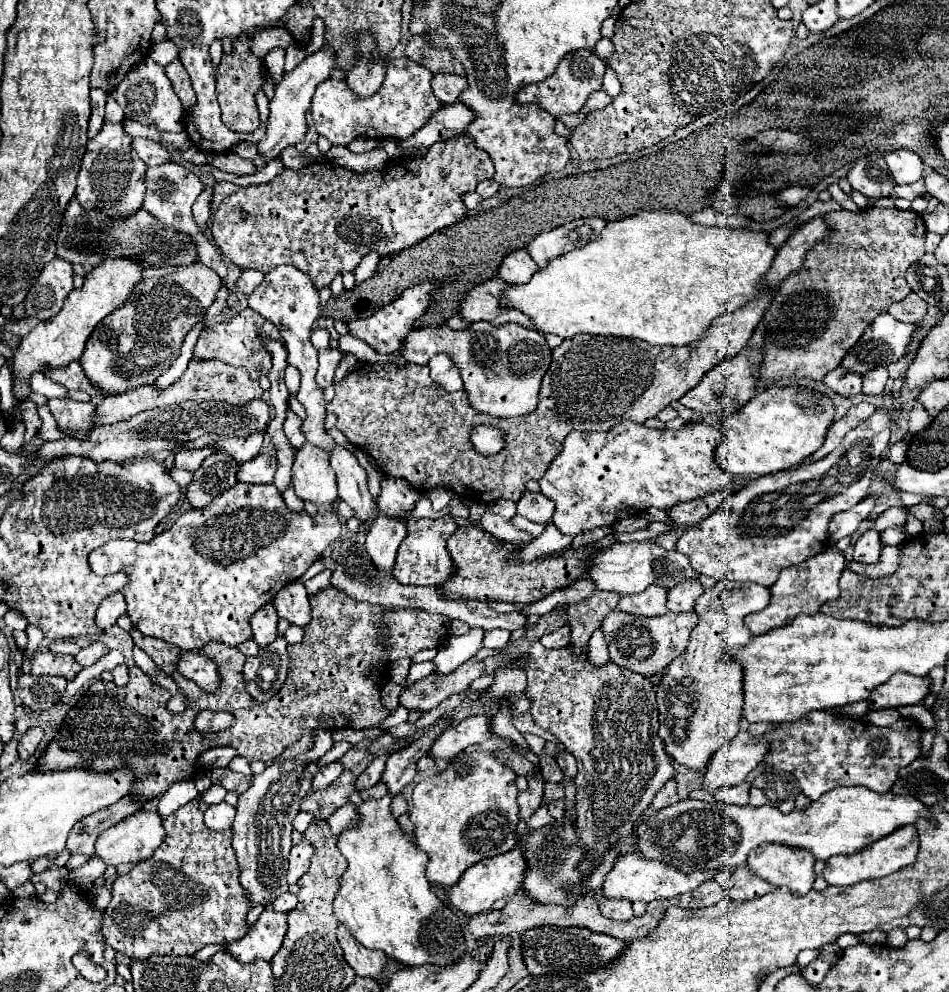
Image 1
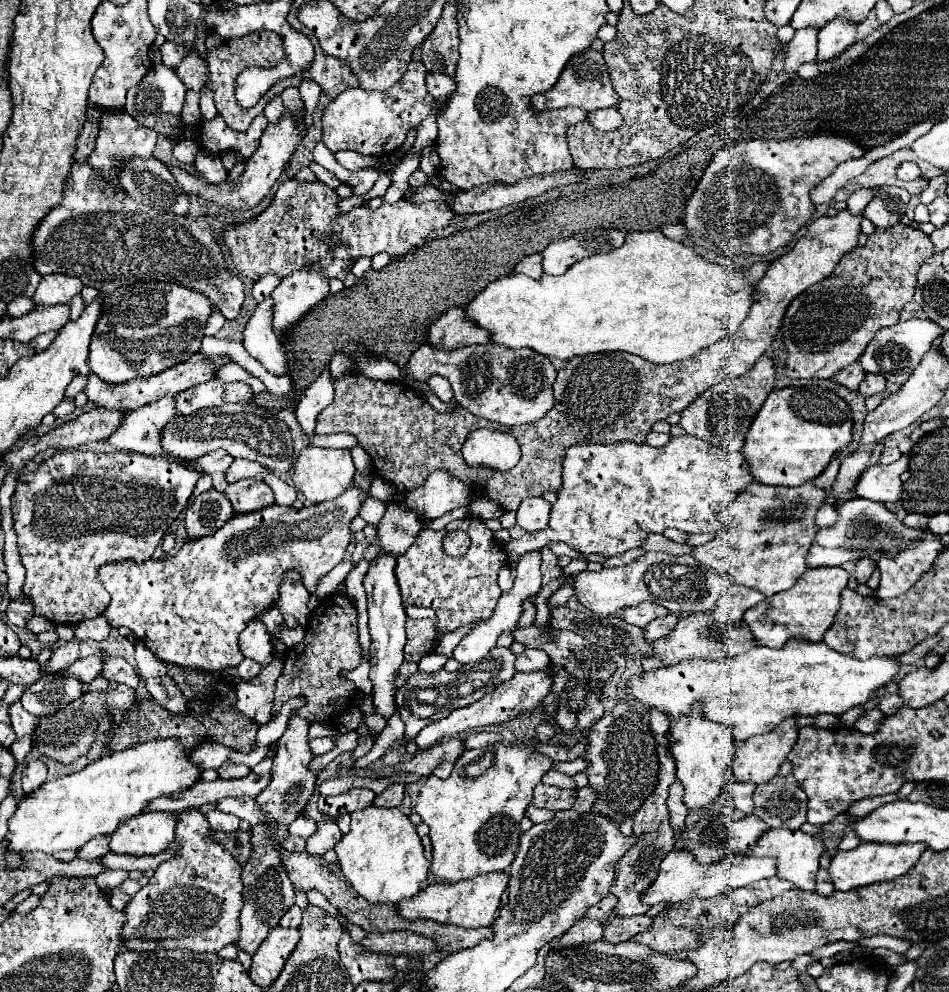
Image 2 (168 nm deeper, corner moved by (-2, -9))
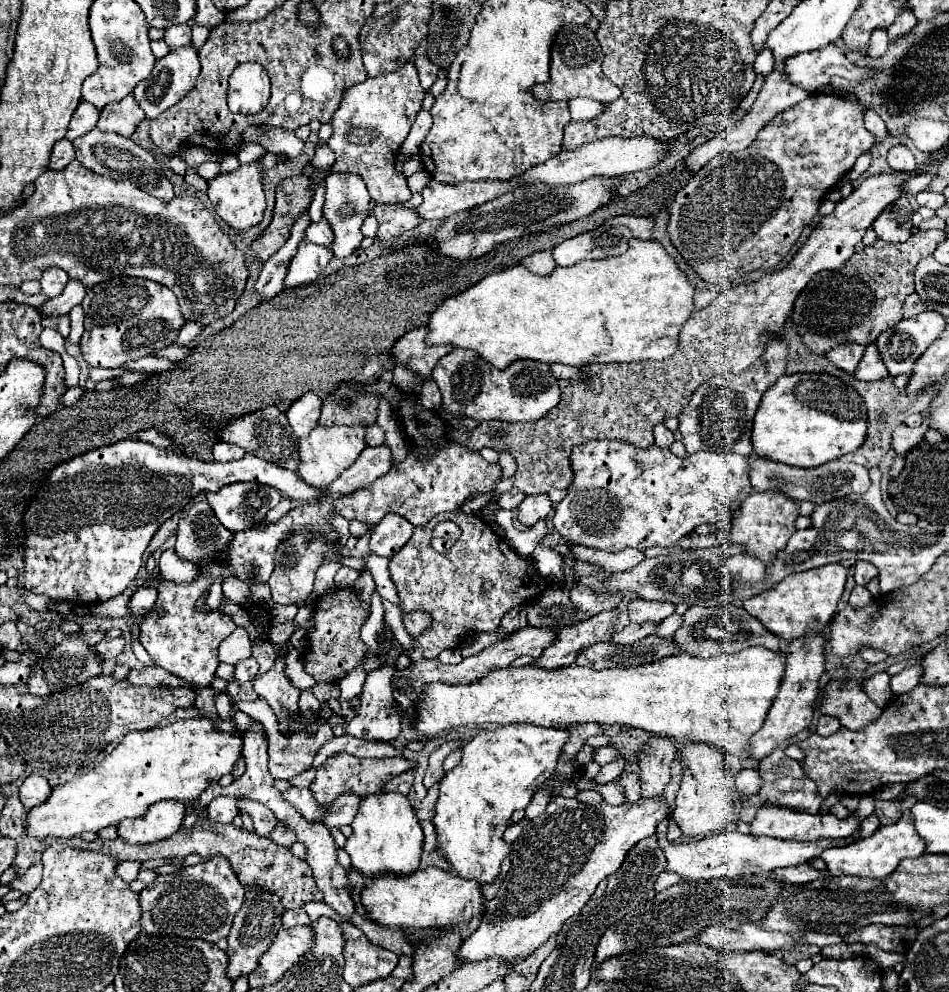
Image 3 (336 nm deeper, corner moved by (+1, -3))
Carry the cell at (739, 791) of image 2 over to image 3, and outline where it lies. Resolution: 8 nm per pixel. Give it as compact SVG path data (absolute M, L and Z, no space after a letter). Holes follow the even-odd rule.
M742 769L738 775L736 775L736 789L744 795L754 795L758 793L762 787L762 779L758 775L756 769Z

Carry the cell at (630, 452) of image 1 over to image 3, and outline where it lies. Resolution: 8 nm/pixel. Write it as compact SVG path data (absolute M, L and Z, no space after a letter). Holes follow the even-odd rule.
M604 439L574 447L572 471L574 481L568 487L566 499L554 505L554 529L570 543L612 553L626 547L634 547L638 551L646 551L648 547L674 547L678 539L692 533L702 523L720 523L732 519L736 505L746 499L748 491L752 491L746 471L746 457L736 453L700 451L680 459L670 449L660 449L656 445L638 449L630 443Z

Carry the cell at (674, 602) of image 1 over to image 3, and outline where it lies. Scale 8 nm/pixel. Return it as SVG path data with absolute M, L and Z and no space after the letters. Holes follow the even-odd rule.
M630 623L628 627L624 627L620 633L614 633L612 641L614 643L620 643L620 645L630 645L638 639L644 639L646 635L654 633L656 631L656 625L654 623L642 623L642 625L636 625L636 623Z

